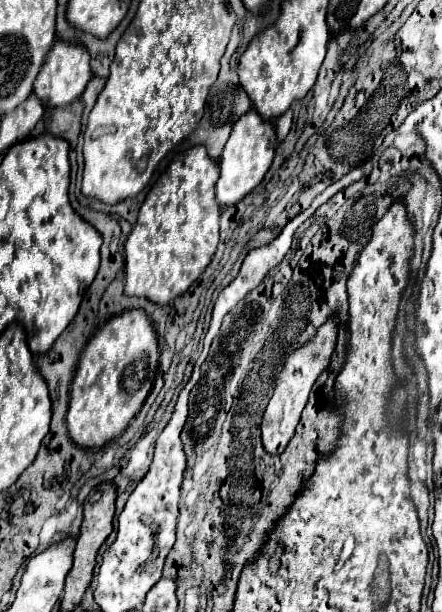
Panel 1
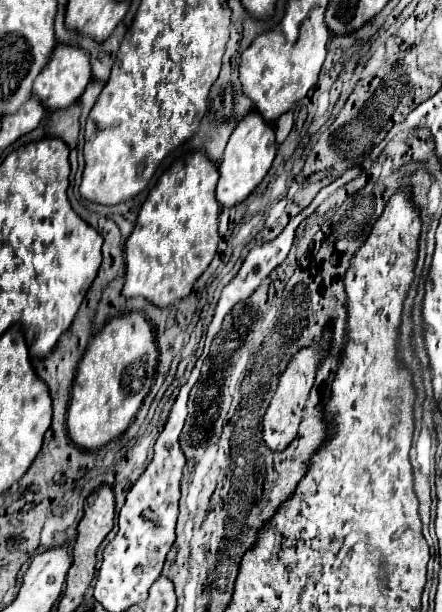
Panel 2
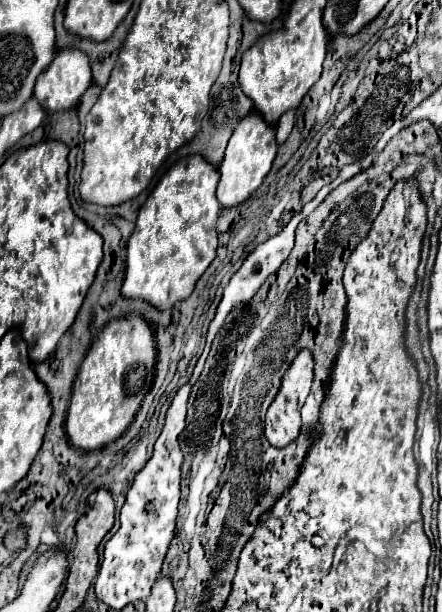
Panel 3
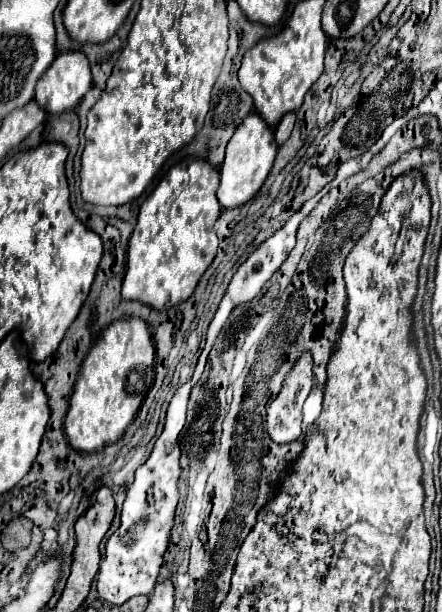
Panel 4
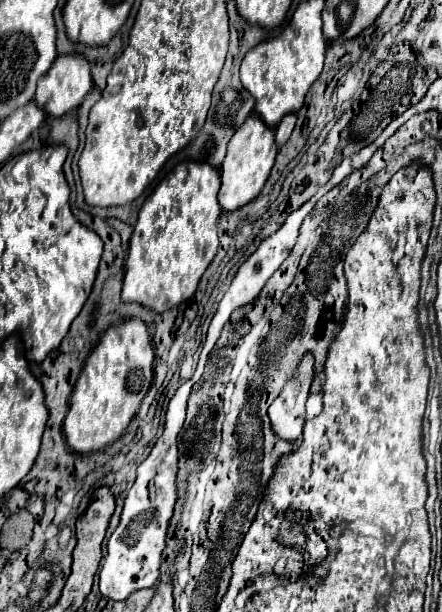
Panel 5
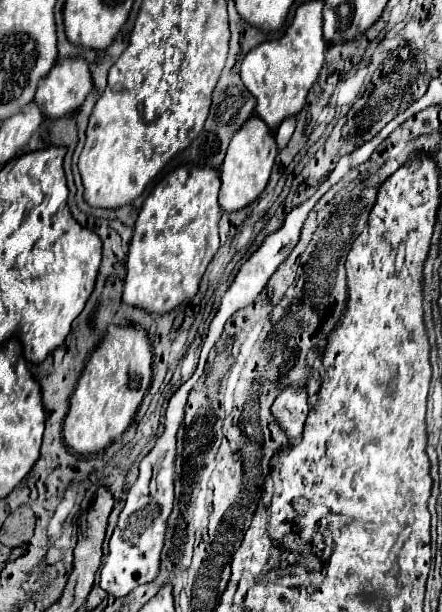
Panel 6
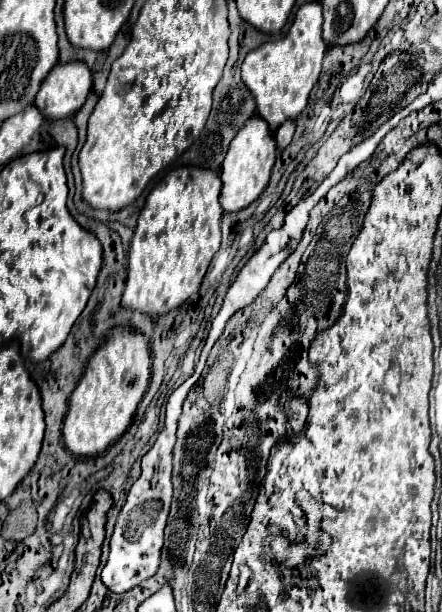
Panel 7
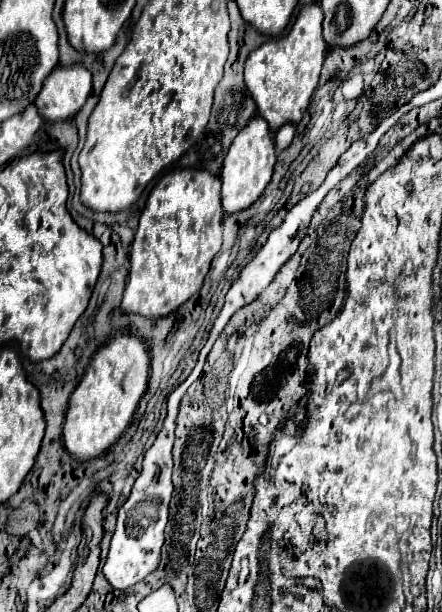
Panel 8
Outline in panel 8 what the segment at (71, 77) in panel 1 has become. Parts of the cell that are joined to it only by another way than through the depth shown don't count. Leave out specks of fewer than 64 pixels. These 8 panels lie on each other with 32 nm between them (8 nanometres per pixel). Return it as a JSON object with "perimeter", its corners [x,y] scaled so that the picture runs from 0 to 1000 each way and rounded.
{"perimeter":[[[190,105],[127,108],[109,131],[100,131],[100,144],[90,157],[81,157],[81,176],[90,190],[113,199],[163,193],[195,167],[208,150],[208,121]]]}

